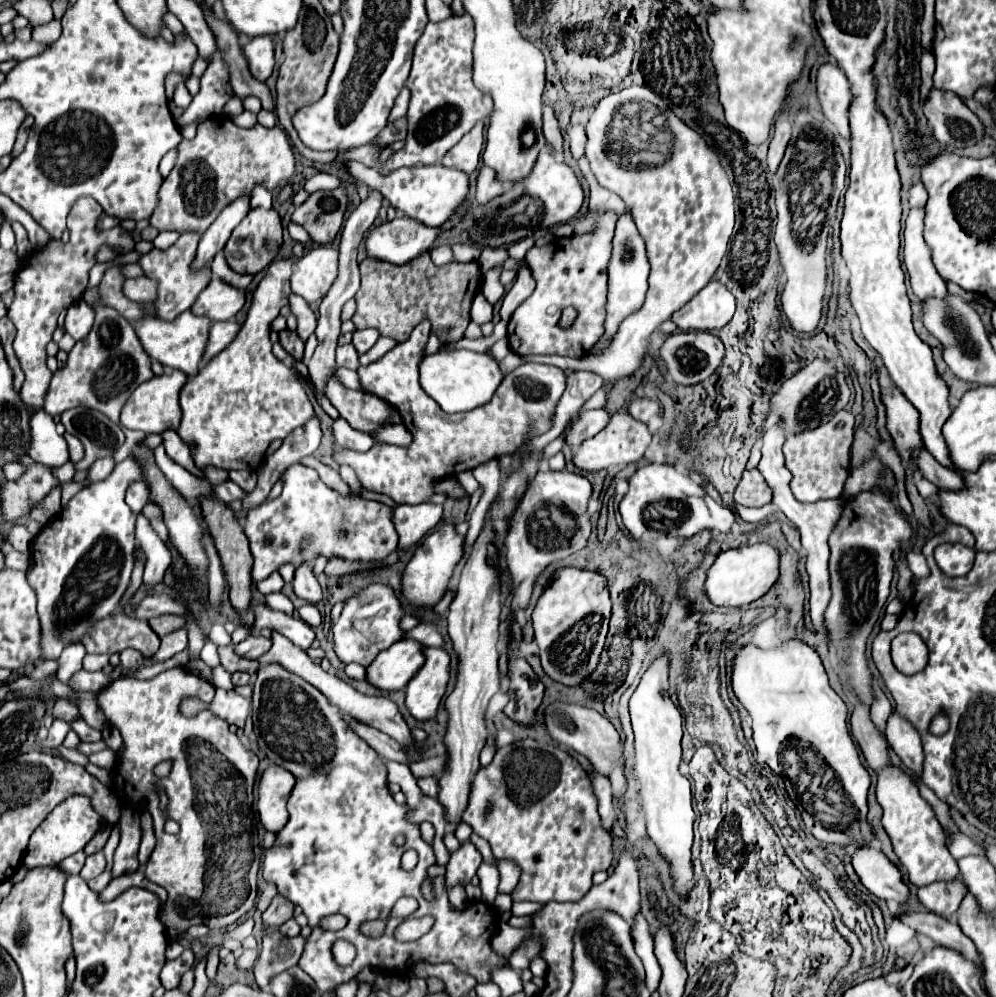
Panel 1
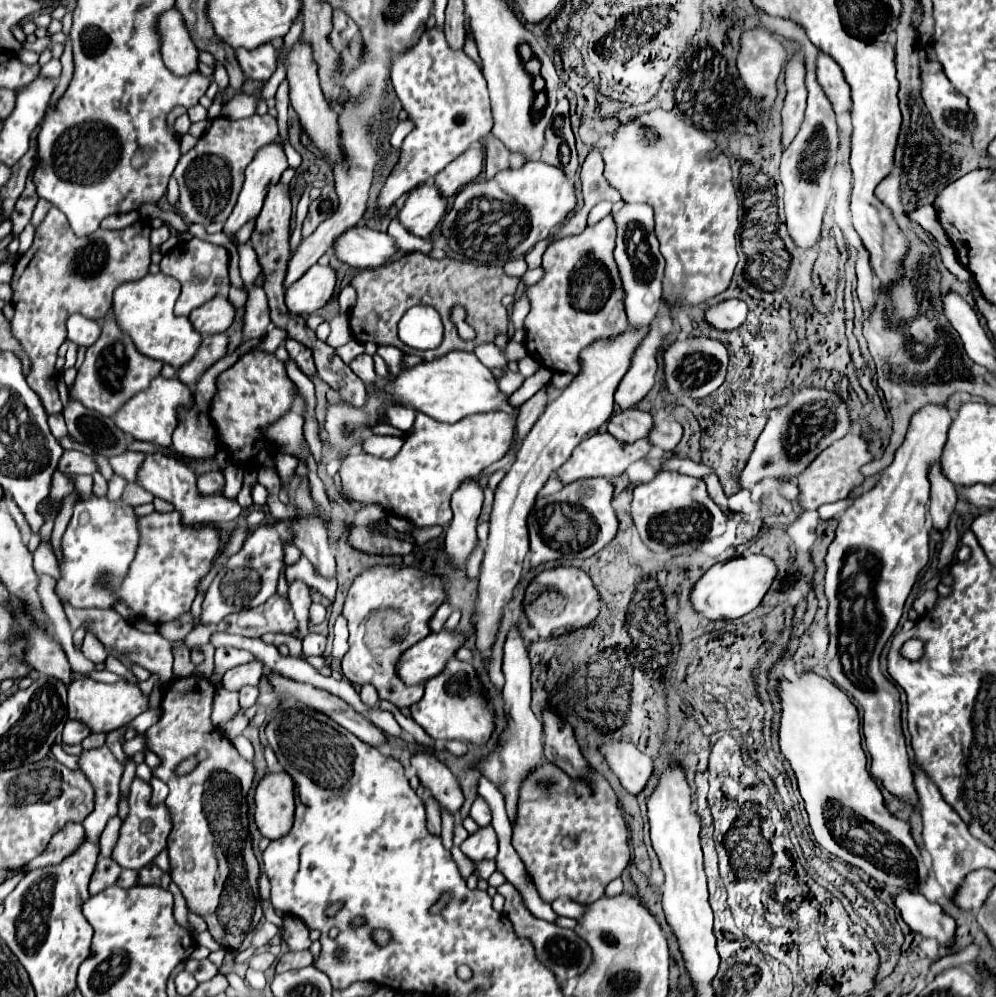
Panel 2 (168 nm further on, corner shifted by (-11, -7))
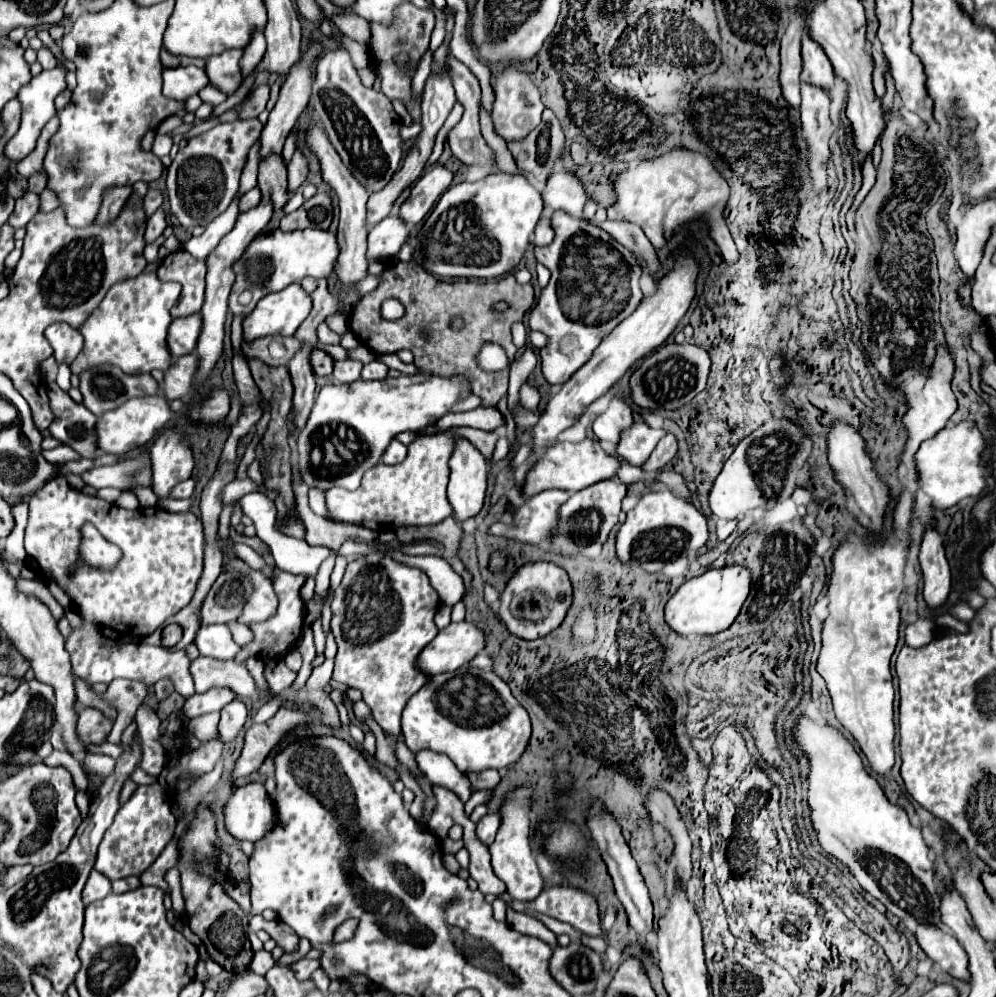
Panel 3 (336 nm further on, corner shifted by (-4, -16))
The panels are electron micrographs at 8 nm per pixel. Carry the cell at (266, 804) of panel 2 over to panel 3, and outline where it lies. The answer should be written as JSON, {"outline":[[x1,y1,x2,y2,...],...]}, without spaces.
{"outline":[[252,782,232,792,224,806,224,826,236,840,260,840,276,824,276,812,264,784]]}

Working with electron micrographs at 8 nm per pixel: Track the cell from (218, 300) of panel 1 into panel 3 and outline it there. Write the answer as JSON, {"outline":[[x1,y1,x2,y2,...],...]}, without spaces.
{"outline":[[200,314,172,320,168,328,168,350,172,358,180,358,194,352,194,346,200,336,200,328,202,328]]}

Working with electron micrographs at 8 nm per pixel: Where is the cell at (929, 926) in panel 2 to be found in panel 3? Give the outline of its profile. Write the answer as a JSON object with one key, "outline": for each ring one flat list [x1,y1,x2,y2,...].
{"outline":[[920,926,916,940,928,958,932,958,944,972,958,980,970,980,966,950,952,934,936,926]]}

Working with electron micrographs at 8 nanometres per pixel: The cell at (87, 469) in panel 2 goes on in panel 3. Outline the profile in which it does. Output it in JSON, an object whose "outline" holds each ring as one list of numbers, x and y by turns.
{"outline":[[144,450,134,458,120,460,112,466,102,466,94,468,90,472,82,474,82,480,90,486,98,488,118,488,122,492,128,492,136,486,152,486,152,476,150,476,150,452]]}

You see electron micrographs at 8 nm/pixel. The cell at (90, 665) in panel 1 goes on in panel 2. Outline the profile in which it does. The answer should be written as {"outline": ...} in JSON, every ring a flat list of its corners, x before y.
{"outline":[[87,633,85,641,83,641,83,655,89,661,93,661,95,665,99,665,99,663,105,663,107,651,105,651,105,647,101,647,101,643,97,643,97,639,91,633]]}

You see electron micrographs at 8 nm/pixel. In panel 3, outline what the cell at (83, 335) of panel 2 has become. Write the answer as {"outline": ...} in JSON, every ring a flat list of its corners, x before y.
{"outline":[[56,322,46,328,46,340,54,350,54,358,58,364,70,364,82,350,82,334,66,322]]}

